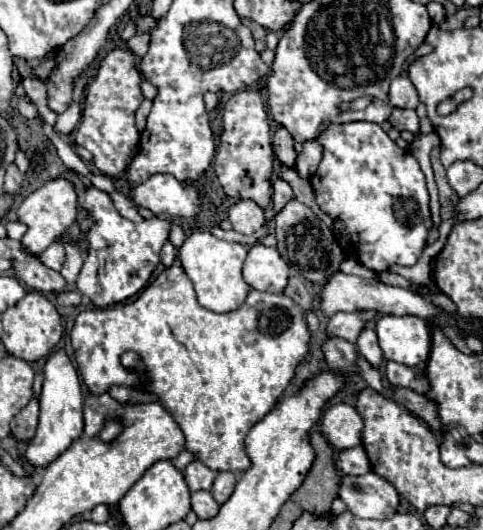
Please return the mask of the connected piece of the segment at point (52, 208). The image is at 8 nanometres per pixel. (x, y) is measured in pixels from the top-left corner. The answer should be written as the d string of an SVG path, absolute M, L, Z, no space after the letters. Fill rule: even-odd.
M53 179L49 183L45 183L43 187L39 187L37 191L33 191L17 209L19 219L29 227L29 231L23 235L21 243L33 253L33 255L41 255L53 241L57 241L77 219L77 193L75 193L75 185L69 179Z

